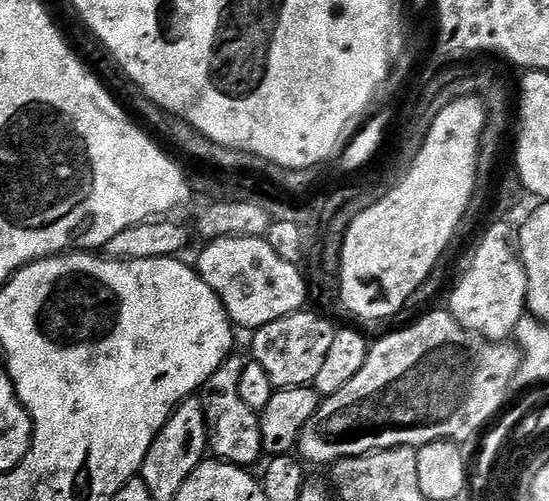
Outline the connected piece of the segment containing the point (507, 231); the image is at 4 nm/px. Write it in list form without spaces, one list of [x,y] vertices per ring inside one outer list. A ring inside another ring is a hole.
[[[492,224],[484,232],[484,237],[480,240],[480,245],[476,248],[476,253],[472,256],[472,261],[468,264],[468,269],[464,272],[464,277],[452,288],[452,293],[448,296],[447,311],[451,312],[455,320],[463,328],[476,332],[488,340],[507,341],[515,333],[520,320],[525,319],[528,299],[526,298],[526,270],[522,266],[517,249],[508,239],[514,236],[514,228],[508,224]]]

